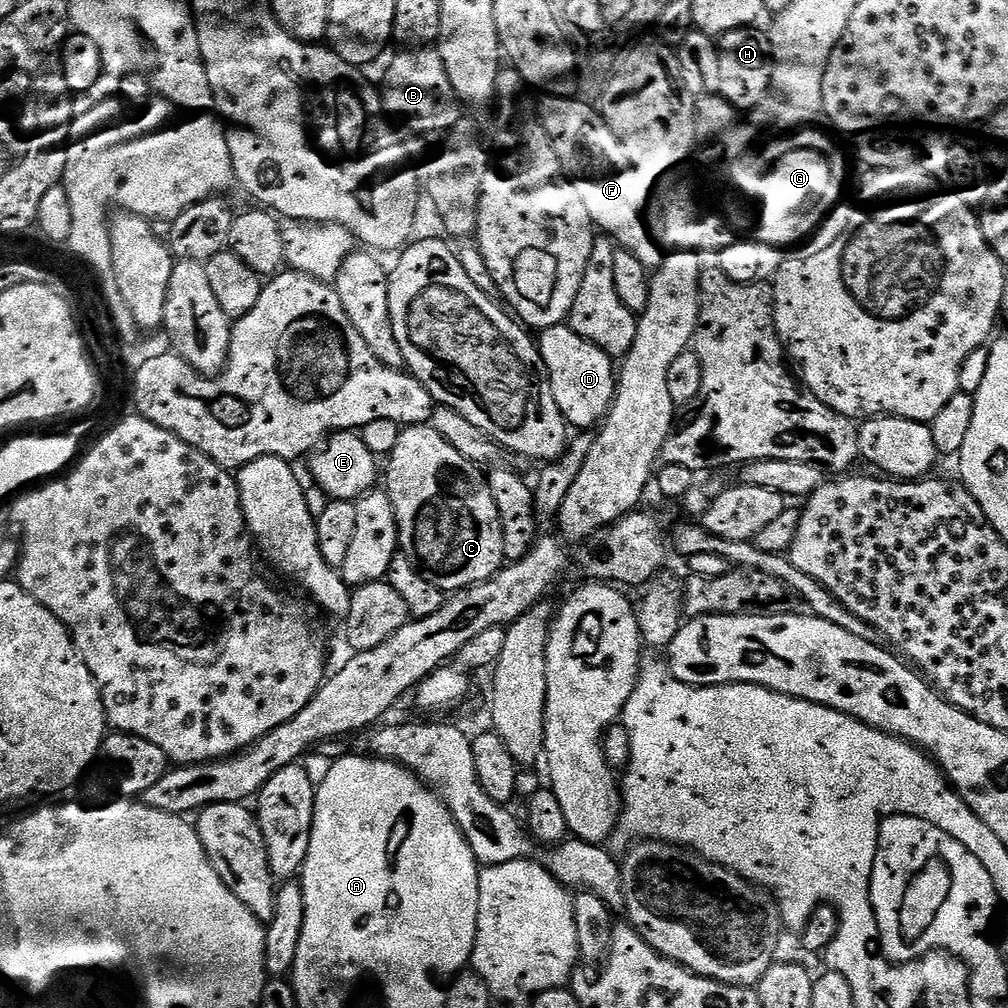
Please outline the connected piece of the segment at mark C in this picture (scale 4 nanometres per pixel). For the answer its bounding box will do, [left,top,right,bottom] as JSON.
[386,424,504,594]

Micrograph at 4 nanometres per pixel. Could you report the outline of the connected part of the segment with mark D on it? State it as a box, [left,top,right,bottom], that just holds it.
[538,324,618,429]

